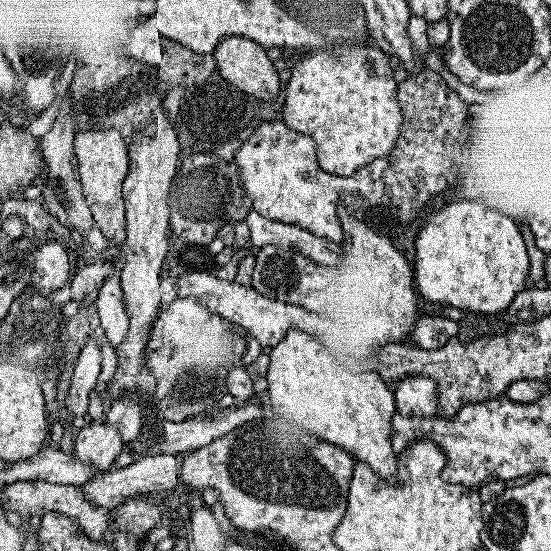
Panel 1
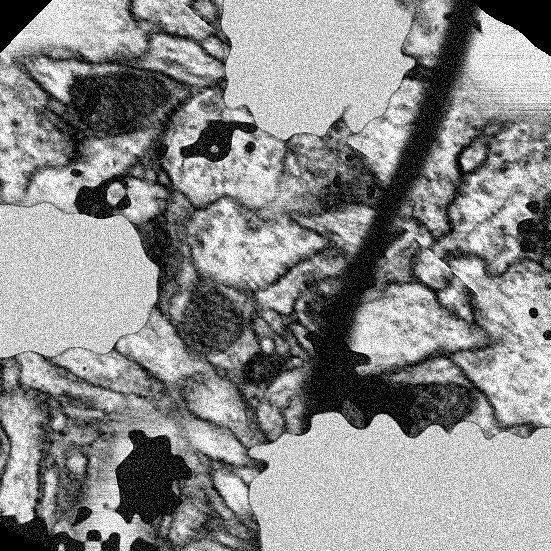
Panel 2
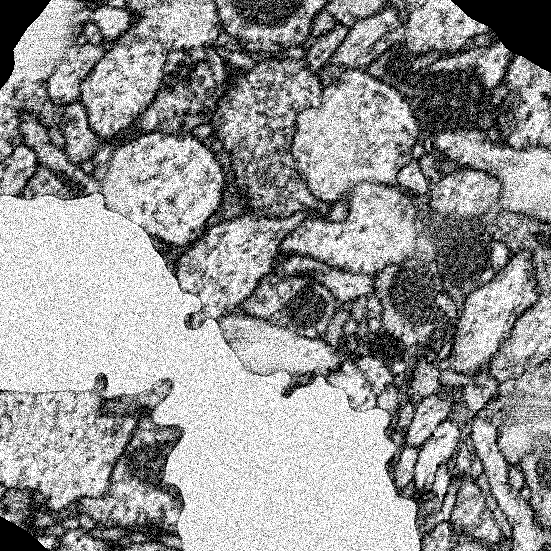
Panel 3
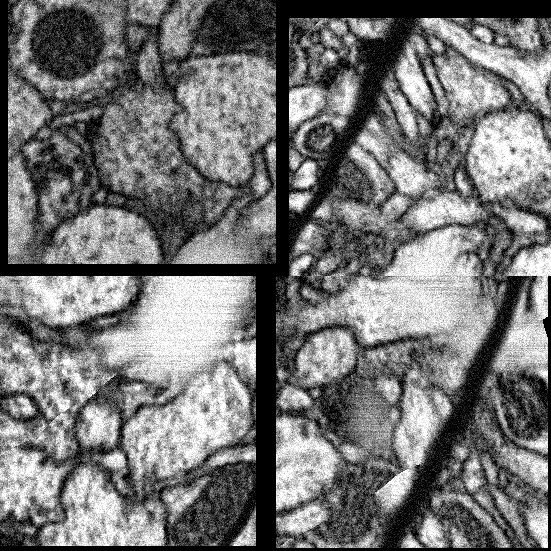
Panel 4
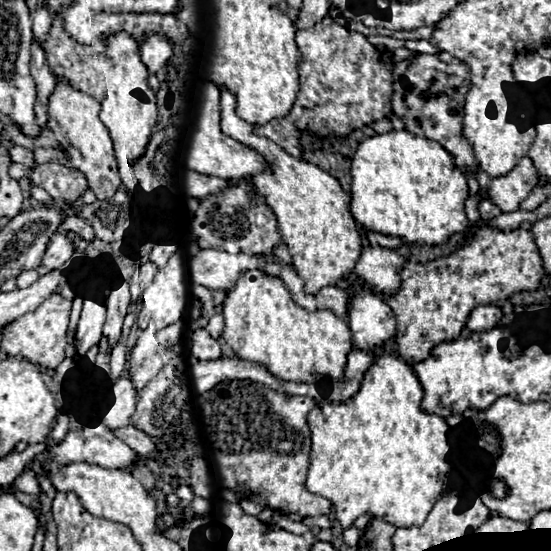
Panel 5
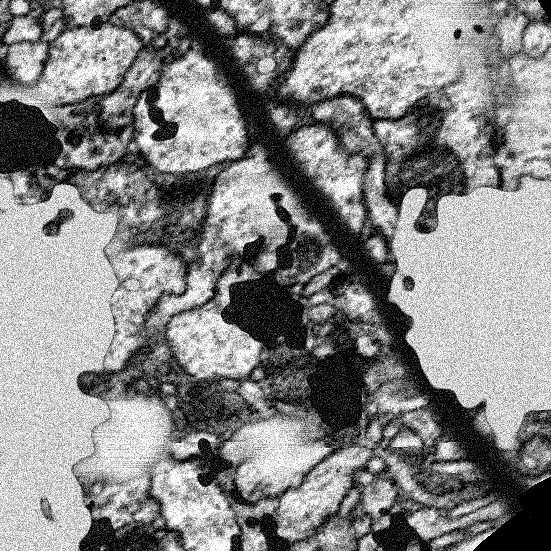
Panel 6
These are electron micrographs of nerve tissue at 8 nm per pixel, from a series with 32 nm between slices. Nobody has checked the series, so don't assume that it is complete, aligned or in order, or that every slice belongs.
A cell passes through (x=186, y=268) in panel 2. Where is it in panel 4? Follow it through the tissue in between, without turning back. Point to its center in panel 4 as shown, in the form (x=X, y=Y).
(x=350, y=453)

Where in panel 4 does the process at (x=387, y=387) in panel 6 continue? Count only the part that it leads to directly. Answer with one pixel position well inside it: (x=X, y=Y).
(x=416, y=90)

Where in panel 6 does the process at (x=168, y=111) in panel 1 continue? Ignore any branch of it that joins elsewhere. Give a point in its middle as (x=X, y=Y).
(x=234, y=449)

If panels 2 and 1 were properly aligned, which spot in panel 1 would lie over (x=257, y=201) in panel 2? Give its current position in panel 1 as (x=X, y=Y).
(x=328, y=165)

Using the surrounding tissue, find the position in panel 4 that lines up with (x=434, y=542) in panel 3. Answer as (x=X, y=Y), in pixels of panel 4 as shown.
(x=478, y=159)

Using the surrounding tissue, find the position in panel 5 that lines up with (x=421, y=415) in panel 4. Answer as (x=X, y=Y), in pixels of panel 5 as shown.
(x=124, y=84)

